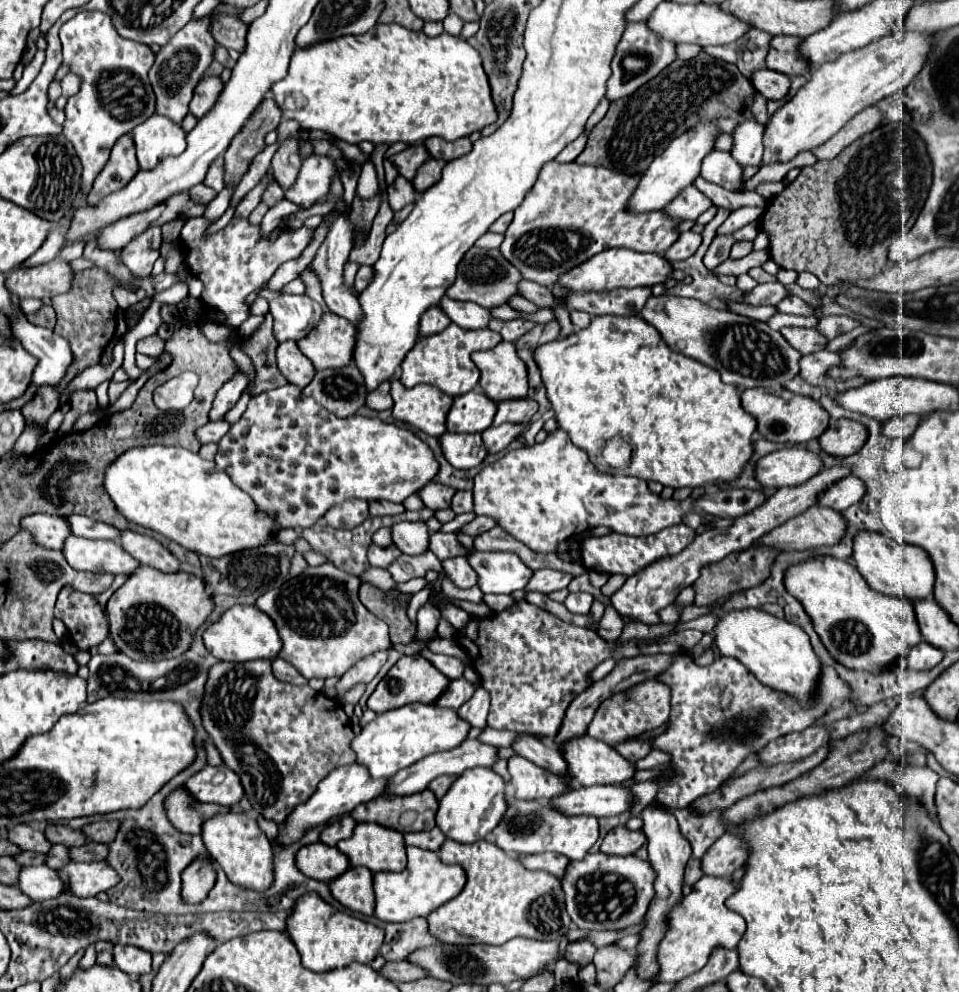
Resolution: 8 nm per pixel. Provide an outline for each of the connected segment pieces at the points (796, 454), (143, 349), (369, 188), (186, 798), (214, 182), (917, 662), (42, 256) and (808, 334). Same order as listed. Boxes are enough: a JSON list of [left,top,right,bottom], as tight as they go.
[[755,448,821,486],[137,336,165,356],[357,156,379,198],[165,786,227,834],[203,156,224,193],[907,640,943,670],[23,224,63,266],[781,326,827,354]]

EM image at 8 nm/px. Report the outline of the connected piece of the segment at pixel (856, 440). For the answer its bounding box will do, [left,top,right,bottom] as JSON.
[819,420,867,458]

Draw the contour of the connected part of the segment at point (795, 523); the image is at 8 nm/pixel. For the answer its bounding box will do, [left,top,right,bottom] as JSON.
[753,506,847,550]

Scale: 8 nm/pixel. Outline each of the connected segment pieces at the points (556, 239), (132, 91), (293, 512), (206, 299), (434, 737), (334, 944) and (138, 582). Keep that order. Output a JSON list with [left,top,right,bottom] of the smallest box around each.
[[500,160,679,286],[59,12,155,198],[215,382,439,530],[181,218,311,328],[351,704,471,778],[287,892,383,972],[109,566,213,660]]

